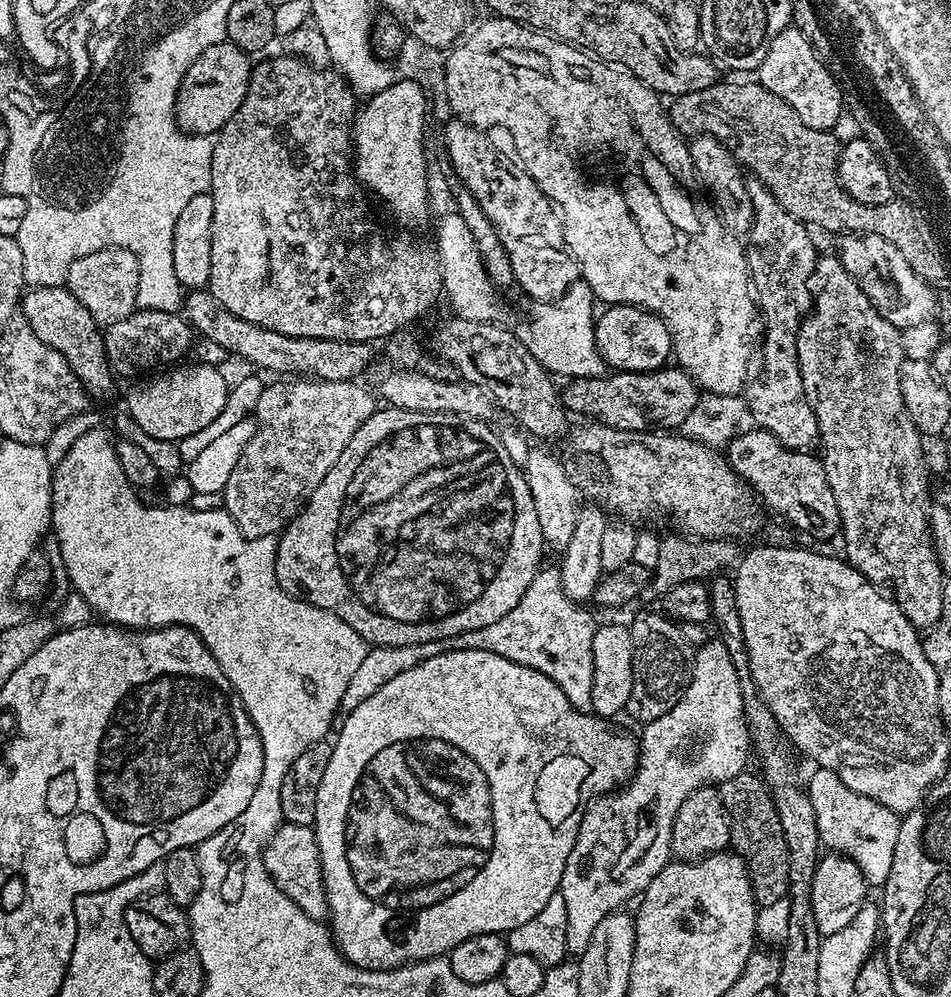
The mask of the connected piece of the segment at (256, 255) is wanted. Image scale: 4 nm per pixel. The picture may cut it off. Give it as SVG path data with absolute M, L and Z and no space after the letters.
M279 54L273 60L268 60L265 64L257 63L252 74L252 83L248 86L248 93L242 102L242 106L238 106L238 110L234 114L234 118L230 118L230 122L226 122L226 126L220 129L216 143L212 145L212 187L210 189L214 198L214 226L212 227L212 241L210 242L210 282L207 291L212 293L214 299L222 306L226 306L226 310L230 310L230 314L234 314L238 318L246 318L246 322L254 322L263 328L269 328L275 332L281 332L287 336L297 336L298 338L322 338L323 340L353 340L354 342L377 342L383 341L385 338L394 335L396 332L405 331L419 316L424 316L436 304L436 299L441 299L444 290L444 275L440 272L440 262L435 251L432 252L424 244L419 244L412 236L383 236L378 229L372 225L372 220L368 217L368 200L365 189L359 180L356 179L354 171L354 125L356 123L356 113L358 111L357 93L353 87L344 79L336 70L329 68L316 68L307 61L297 56Z

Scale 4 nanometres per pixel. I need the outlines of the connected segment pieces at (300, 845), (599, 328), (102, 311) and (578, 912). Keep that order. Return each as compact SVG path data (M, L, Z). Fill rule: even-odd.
M281 823L276 833L264 845L264 865L278 890L286 894L286 898L290 898L290 902L294 902L302 910L302 914L321 922L329 919L320 851L312 828Z
M632 304L605 307L596 318L596 345L605 365L618 372L654 372L669 363L673 355L672 336L664 321L653 312Z
M103 248L74 261L68 271L66 287L86 310L90 310L97 324L107 326L137 311L139 281L140 267L135 254L125 248Z
M719 638L709 639L695 649L692 681L690 686L686 686L686 694L682 694L678 706L674 706L674 710L666 710L662 718L647 721L643 728L644 737L641 735L638 740L639 767L636 775L615 794L601 796L584 809L574 850L570 850L566 870L562 870L559 892L566 902L566 946L572 954L584 952L598 922L610 913L623 909L631 896L639 897L644 893L652 879L669 864L674 814L678 814L678 806L682 806L682 802L686 802L694 790L734 778L749 767L748 751L751 753L754 747L748 736L742 690L734 662L730 662L730 650L726 650ZM696 739L700 739L700 749L693 756L687 756L684 751Z

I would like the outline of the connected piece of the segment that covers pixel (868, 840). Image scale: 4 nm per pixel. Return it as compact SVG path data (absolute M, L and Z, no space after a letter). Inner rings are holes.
M817 767L814 772L809 780L807 778L806 787L810 802L814 806L814 818L818 822L821 845L833 853L849 856L862 870L867 885L882 886L886 878L890 878L890 866L894 866L894 846L898 843L901 817L886 806L882 806L874 798L850 790L850 786L846 786L846 782L842 782L842 778L838 778L838 775L830 770Z

